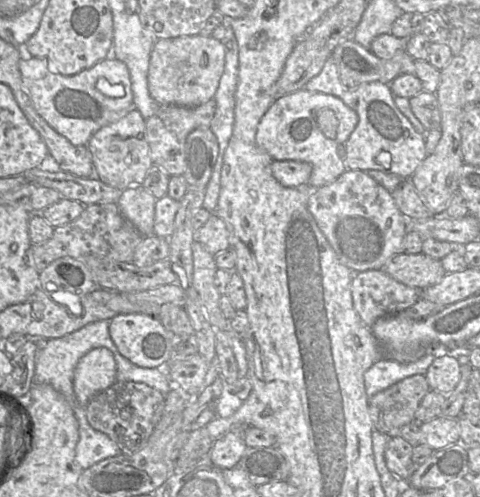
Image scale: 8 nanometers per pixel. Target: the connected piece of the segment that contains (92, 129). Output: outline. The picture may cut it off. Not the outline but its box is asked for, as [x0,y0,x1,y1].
[19,56,133,146]

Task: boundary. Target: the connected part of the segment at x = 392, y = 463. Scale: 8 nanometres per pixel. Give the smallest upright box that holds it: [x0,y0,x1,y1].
[384,436,416,481]

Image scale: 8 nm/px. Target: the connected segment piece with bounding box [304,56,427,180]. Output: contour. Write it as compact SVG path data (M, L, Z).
M330 56L321 72L310 79L304 89L336 96L357 113L358 124L346 141L345 164L348 169L364 172L378 170L407 180L427 156L424 136L415 130L399 110L389 84L372 81L349 89L341 83L337 65Z

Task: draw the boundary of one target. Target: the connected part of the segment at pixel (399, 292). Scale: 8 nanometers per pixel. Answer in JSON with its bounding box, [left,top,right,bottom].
[352,270,421,326]

